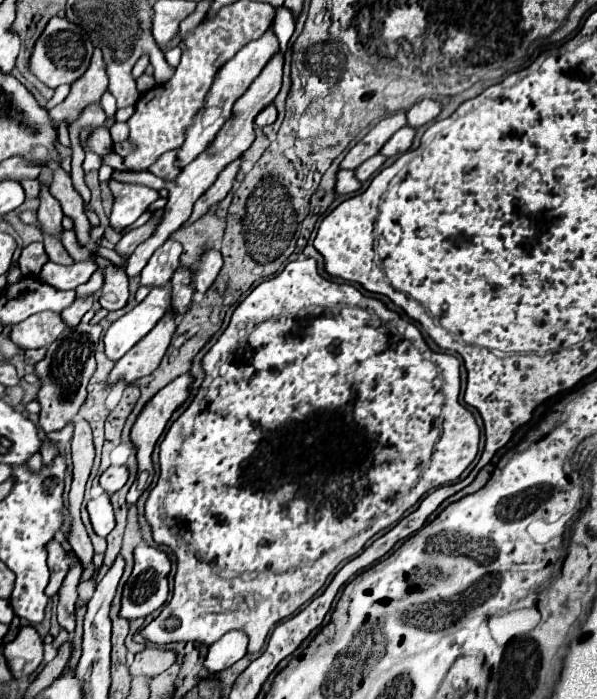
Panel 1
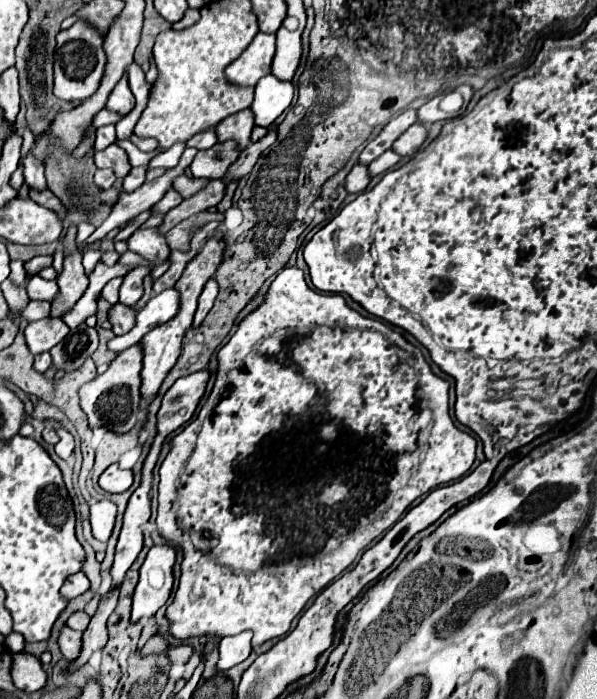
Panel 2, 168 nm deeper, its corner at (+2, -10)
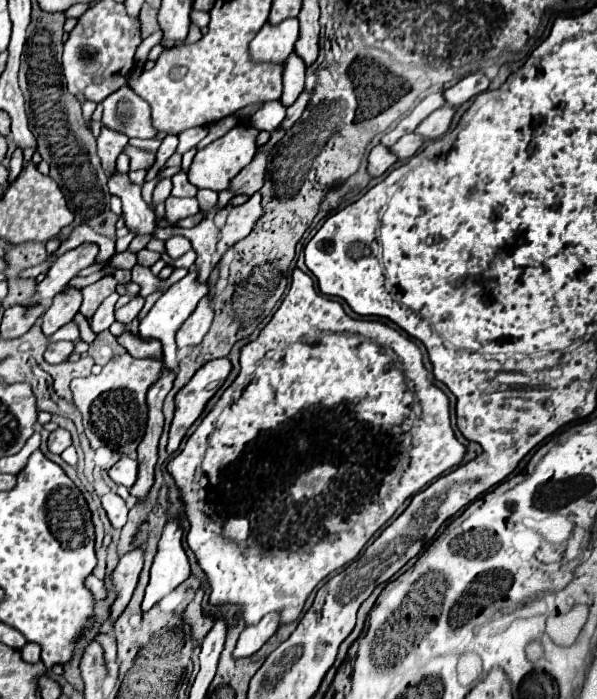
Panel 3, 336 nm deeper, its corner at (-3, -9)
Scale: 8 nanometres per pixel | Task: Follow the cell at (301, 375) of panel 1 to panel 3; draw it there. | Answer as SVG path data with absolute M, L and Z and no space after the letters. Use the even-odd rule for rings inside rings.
M296 268L292 272L290 292L282 300L280 308L274 312L272 320L264 326L264 330L258 334L256 340L250 340L246 346L242 346L240 374L224 390L224 394L212 406L212 410L202 418L202 422L198 424L194 434L186 440L184 450L178 456L174 456L166 466L178 486L180 500L184 506L184 516L190 522L190 530L186 536L188 546L194 552L198 566L202 568L202 572L206 574L206 580L210 584L210 600L208 600L210 606L214 606L214 608L228 606L228 604L240 606L242 616L248 626L260 622L260 618L264 618L264 614L270 614L270 612L276 612L280 616L280 626L296 622L304 610L306 598L320 584L320 580L324 580L332 572L344 568L346 564L354 562L358 558L358 554L362 552L362 548L368 544L368 540L394 516L394 512L410 496L420 492L432 480L440 478L446 470L462 464L462 460L466 456L466 446L456 440L454 430L450 426L450 400L428 378L428 372L422 364L420 350L414 352L410 346L412 346L412 340L402 336L398 330L386 326L384 322L350 318L338 300L330 300L330 298L314 292L314 282L308 274L304 274L300 268ZM396 344L400 348L408 348L408 354L400 356L394 348ZM404 370L416 372L414 390L408 386L408 380L404 378ZM320 402L322 402L322 424L296 424L296 422L310 422L304 416L314 416L314 412L318 412L318 416L320 416ZM336 480L338 480L338 488L328 492L328 504L320 506L322 500L318 496L318 500L314 502L316 504L314 512L304 512L302 508L298 508L298 504L292 500L292 494L288 494L288 490L302 490L302 494L316 494L316 490L320 490L320 486L332 486L332 482L336 482Z

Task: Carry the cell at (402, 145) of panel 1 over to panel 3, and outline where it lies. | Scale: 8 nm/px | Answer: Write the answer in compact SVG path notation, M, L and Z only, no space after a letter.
M442 106L422 120L422 124L416 128L416 134L420 134L424 140L436 140L448 130L452 116L454 116L454 108Z

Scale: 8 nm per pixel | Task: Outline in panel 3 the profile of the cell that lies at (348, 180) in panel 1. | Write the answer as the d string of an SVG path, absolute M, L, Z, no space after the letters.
M378 144L378 146L374 146L374 148L370 150L370 154L368 154L368 174L370 174L372 178L382 176L394 162L396 162L396 156L390 152L390 148Z

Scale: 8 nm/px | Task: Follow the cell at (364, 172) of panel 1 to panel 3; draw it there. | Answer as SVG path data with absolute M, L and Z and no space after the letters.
M406 134L392 146L392 154L396 154L398 160L408 160L418 152L418 148L422 148L422 144L424 140L418 134Z

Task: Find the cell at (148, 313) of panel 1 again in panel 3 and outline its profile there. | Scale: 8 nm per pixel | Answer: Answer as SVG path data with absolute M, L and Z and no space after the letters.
M190 270L180 282L176 282L174 286L170 286L160 298L158 302L152 306L152 310L140 320L140 336L144 338L158 338L162 342L164 354L164 366L169 370L176 372L178 370L178 360L176 360L177 345L174 342L176 330L180 330L180 326L184 324L184 320L196 310L198 302L208 294L208 284L200 284L196 280L196 270Z

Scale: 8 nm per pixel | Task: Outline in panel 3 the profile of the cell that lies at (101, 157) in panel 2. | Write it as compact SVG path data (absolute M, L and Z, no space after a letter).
M126 146L126 148L124 148L124 154L128 154L128 158L130 158L130 170L150 168L150 166L154 164L154 154L150 154L150 152L146 152L146 150Z

